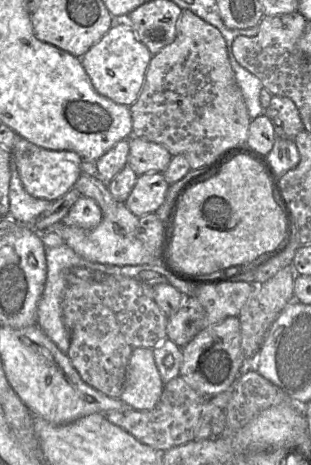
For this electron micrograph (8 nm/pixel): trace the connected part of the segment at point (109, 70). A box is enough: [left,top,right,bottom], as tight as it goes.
[81,16,152,107]

